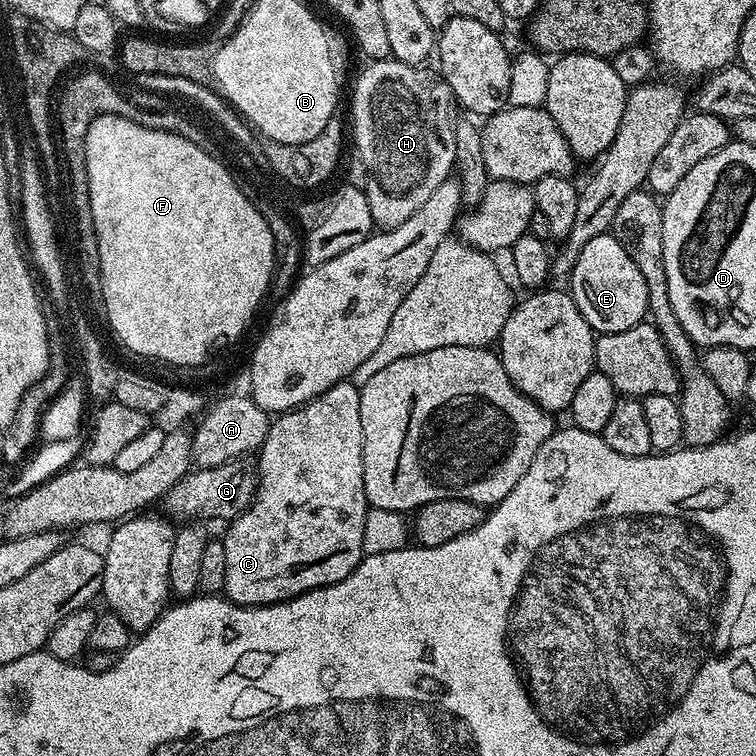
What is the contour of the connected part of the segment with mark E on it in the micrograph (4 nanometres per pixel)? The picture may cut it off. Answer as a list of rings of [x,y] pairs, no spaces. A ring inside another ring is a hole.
[[[605,234],[586,242],[578,254],[578,262],[574,262],[574,270],[570,277],[570,294],[586,322],[593,332],[603,334],[630,330],[630,326],[645,323],[648,311],[648,287],[642,279],[642,270],[634,266],[630,254],[618,242],[618,238]]]

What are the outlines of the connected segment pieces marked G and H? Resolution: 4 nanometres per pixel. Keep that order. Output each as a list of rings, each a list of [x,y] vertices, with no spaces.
[[[252,458],[231,460],[213,468],[196,468],[169,490],[162,501],[163,511],[176,522],[209,522],[212,519],[231,522],[252,505],[257,483],[258,464]]]
[[[394,59],[376,60],[367,63],[366,67],[360,74],[352,96],[352,120],[354,122],[354,146],[356,153],[364,159],[366,170],[368,172],[368,182],[365,188],[367,201],[370,202],[370,214],[373,225],[380,230],[389,228],[397,228],[402,226],[402,222],[406,222],[406,218],[410,218],[410,214],[414,214],[414,210],[418,210],[418,206],[422,206],[422,202],[426,202],[426,198],[430,198],[430,194],[434,194],[434,190],[438,190],[438,186],[442,186],[444,180],[449,179],[453,175],[454,165],[456,163],[456,151],[454,150],[454,134],[456,133],[456,125],[454,123],[454,115],[452,116],[452,108],[454,109],[454,97],[452,91],[448,88],[439,71],[428,69],[428,66],[419,64],[403,64]]]

